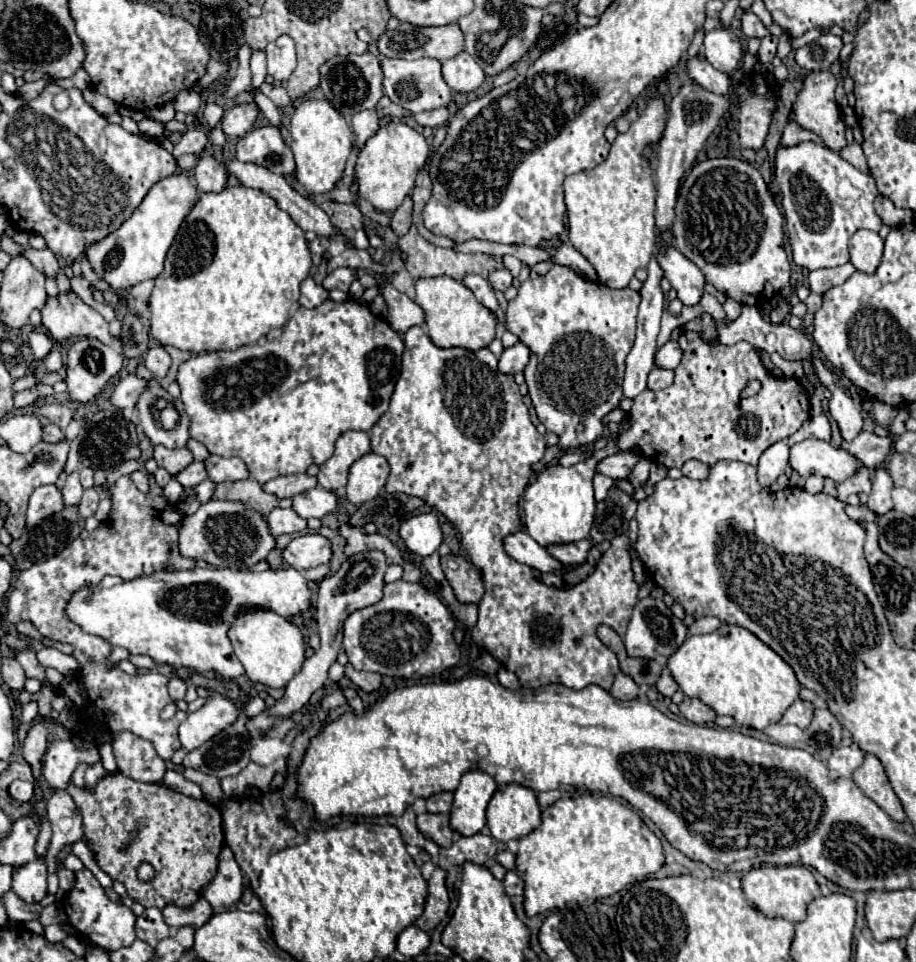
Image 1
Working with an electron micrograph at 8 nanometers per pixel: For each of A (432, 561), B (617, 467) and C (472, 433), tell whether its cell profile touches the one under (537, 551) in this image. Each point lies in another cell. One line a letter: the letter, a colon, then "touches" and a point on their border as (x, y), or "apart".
A: apart
B: apart
C: touches (510, 555)

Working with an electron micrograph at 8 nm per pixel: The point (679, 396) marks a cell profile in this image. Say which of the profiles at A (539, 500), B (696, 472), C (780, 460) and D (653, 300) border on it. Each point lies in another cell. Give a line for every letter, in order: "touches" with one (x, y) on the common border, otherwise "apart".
A: touches (617, 445)
B: touches (694, 458)
C: touches (769, 446)
D: touches (639, 394)

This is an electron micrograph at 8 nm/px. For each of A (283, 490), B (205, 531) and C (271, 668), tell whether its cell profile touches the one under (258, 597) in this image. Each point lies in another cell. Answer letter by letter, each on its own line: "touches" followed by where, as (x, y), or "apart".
A: apart
B: touches (224, 567)
C: touches (234, 619)

